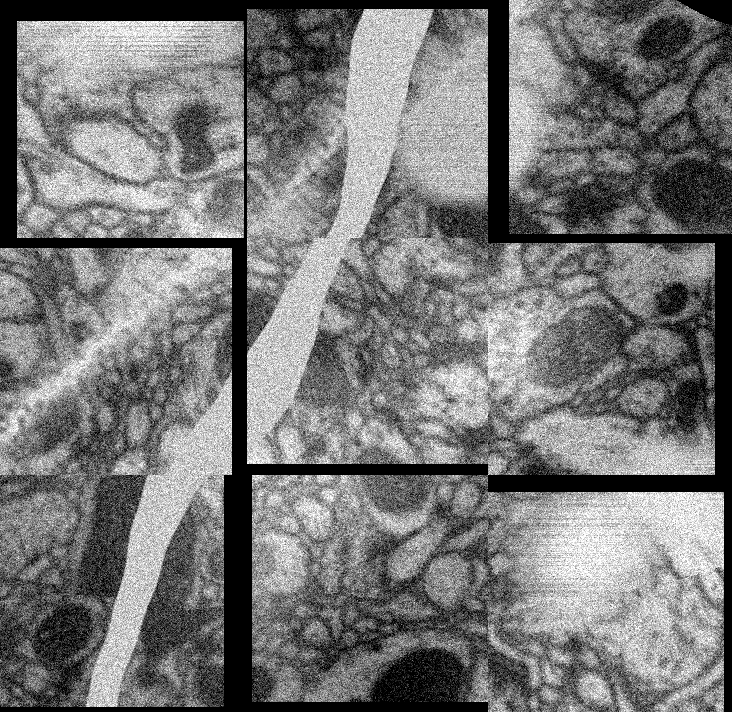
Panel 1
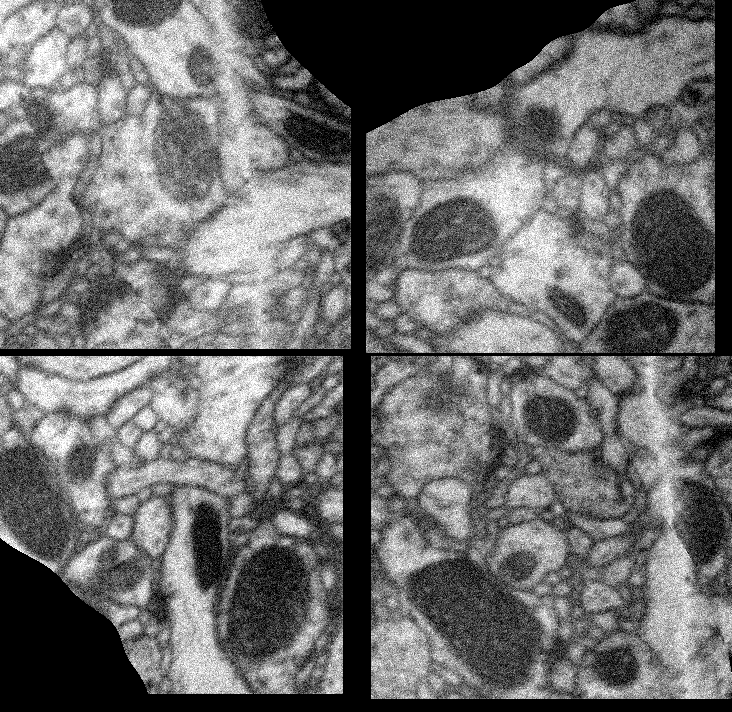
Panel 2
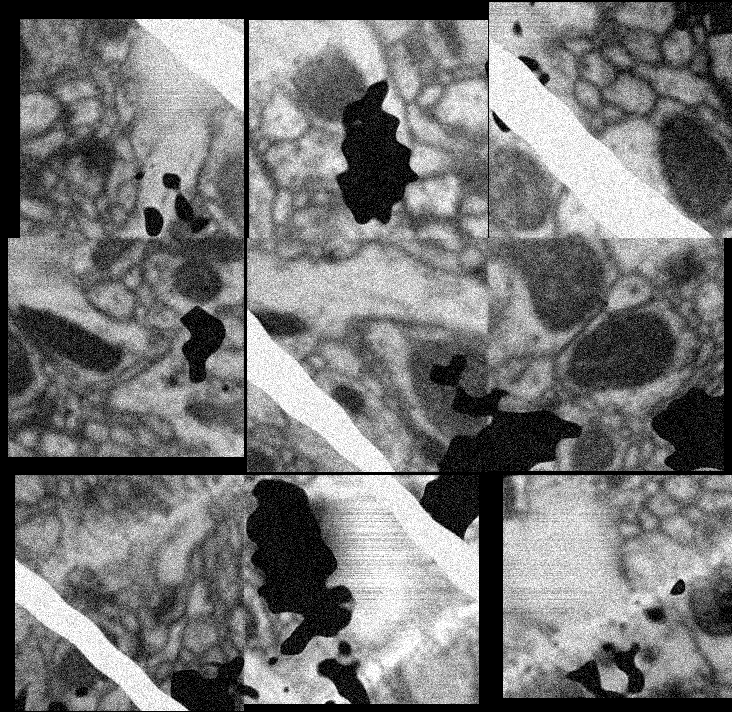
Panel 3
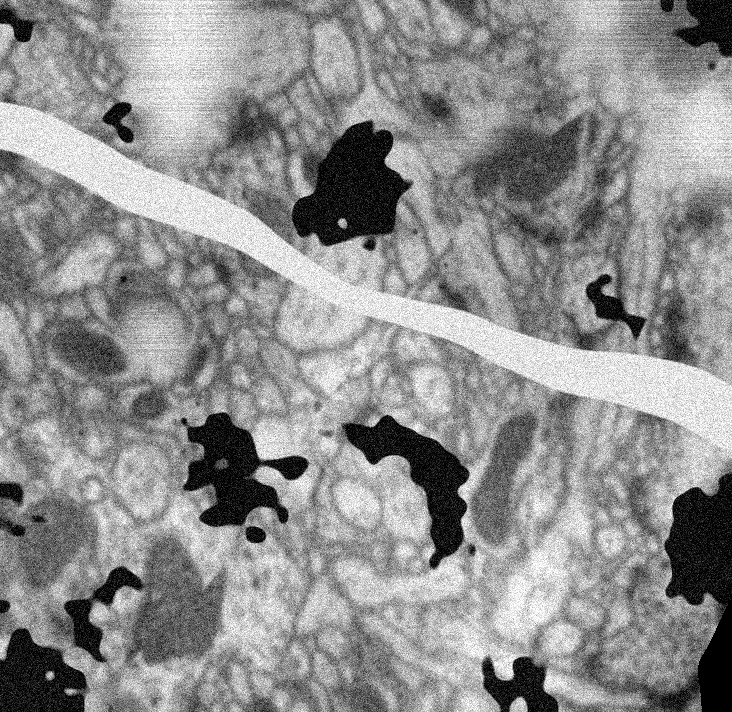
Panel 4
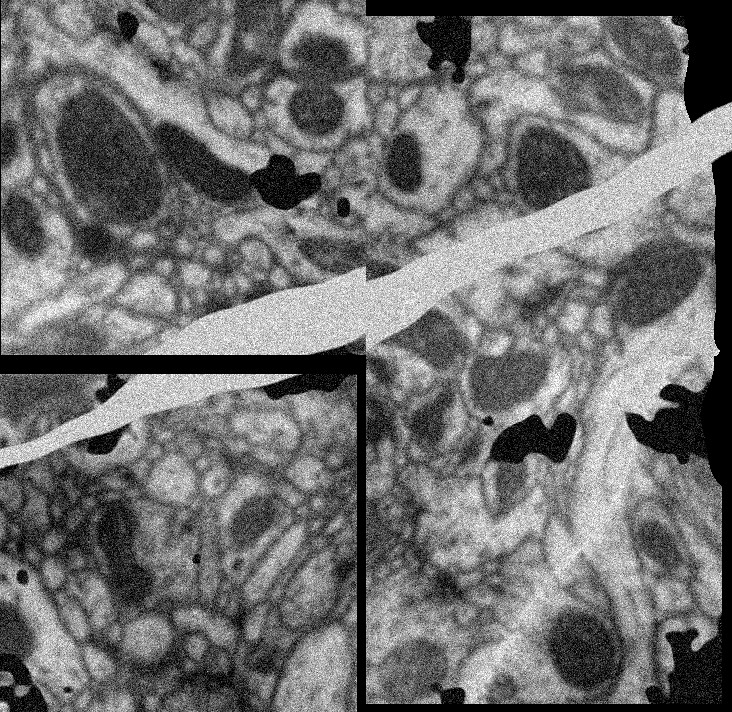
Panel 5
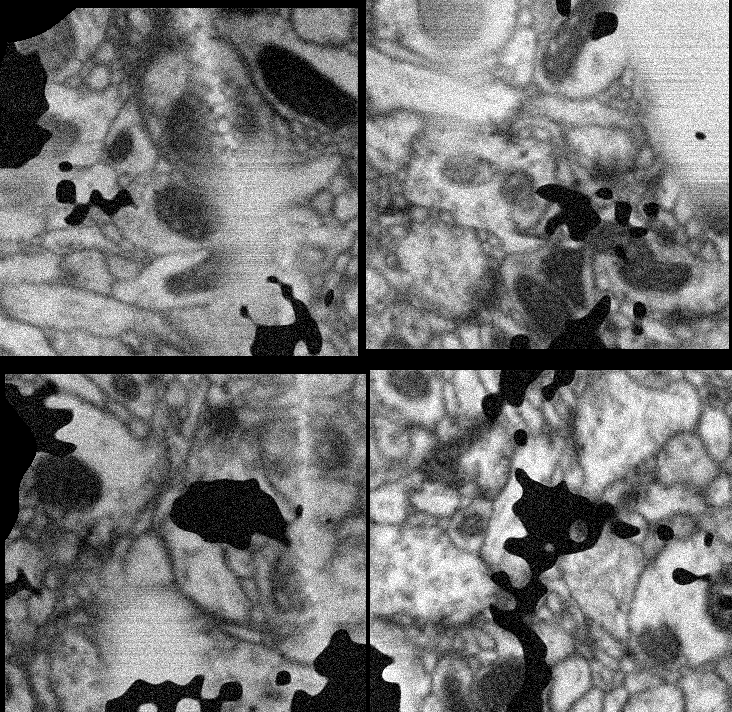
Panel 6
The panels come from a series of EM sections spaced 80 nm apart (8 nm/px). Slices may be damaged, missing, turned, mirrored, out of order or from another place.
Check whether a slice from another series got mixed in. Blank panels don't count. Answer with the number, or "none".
4

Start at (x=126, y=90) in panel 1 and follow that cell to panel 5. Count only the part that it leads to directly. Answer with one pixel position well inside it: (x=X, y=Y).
(x=496, y=99)

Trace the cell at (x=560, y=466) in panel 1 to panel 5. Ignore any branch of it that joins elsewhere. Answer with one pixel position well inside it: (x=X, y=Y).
(x=309, y=705)

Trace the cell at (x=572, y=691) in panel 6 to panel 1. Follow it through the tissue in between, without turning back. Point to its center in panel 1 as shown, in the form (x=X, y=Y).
(x=655, y=347)

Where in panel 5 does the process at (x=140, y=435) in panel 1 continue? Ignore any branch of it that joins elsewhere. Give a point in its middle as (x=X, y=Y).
(x=192, y=274)

